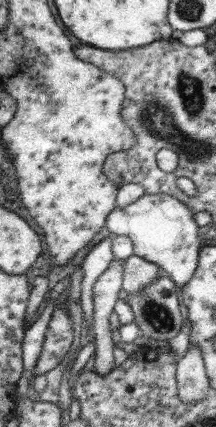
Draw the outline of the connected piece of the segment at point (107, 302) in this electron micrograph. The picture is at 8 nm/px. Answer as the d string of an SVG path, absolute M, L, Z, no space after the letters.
M111 259L109 266L97 277L92 288L92 331L94 354L92 372L105 376L113 365L113 343L109 329L109 317L122 290L123 260Z

